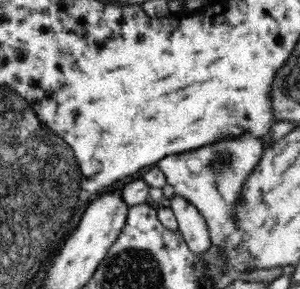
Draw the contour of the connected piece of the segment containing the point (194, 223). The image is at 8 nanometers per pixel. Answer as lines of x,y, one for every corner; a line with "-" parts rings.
179,195
173,196
171,199
171,208
176,214
177,223
180,233
183,235
185,242
194,255
206,255
212,247
211,237
208,233
205,219
200,212

